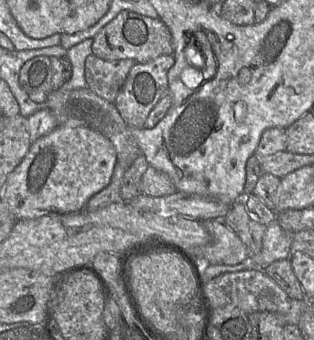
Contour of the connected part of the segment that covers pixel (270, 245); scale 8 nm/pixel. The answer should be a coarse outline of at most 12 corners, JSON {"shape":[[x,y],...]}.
{"shape":[[276,219],[266,227],[259,256],[264,270],[289,259],[294,234]]}

